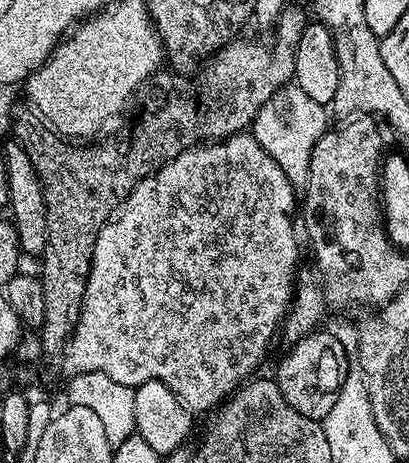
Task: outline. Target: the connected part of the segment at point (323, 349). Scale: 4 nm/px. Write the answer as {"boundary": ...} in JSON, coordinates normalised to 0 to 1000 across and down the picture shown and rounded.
{"boundary":[[[770,715],[707,747],[699,773],[680,788],[675,821],[694,862],[733,896],[765,909],[785,909],[812,888],[812,870],[822,870],[826,838],[836,832],[839,797],[846,788],[846,760],[831,749],[831,732],[822,732],[802,715]]]}

